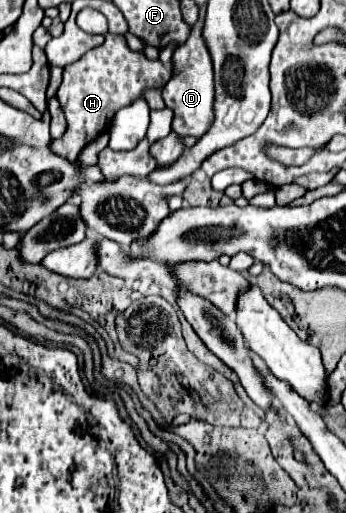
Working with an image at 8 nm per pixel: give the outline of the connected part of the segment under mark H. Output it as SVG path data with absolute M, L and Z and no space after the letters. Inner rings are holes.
M107 34L105 42L99 48L93 48L93 52L87 52L79 62L73 62L71 66L63 68L63 82L59 86L57 100L61 102L65 118L69 122L69 132L67 132L67 136L53 140L53 152L61 152L61 156L65 156L67 160L77 160L77 156L85 148L85 144L95 140L101 134L103 126L109 128L109 124L119 108L123 108L125 104L131 104L137 96L143 96L145 88L165 84L169 80L169 74L171 74L171 70L167 70L159 60L149 60L143 52L133 52L127 46L125 36ZM65 140L85 140L85 144L65 144Z

